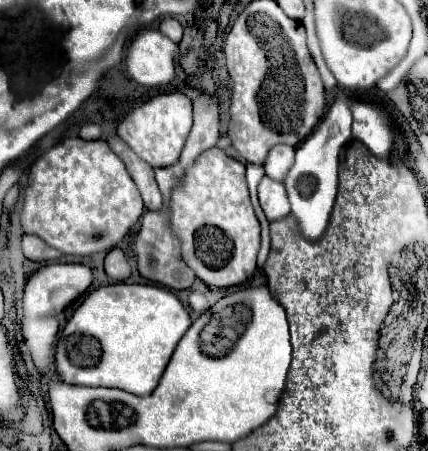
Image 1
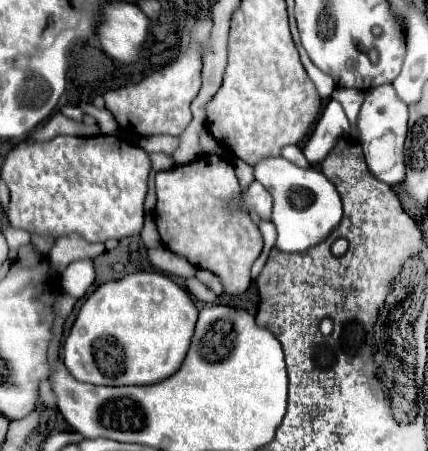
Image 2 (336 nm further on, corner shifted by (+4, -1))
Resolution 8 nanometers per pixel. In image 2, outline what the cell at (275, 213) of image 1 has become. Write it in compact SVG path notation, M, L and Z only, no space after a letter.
M253 181L249 189L243 193L243 207L247 211L255 209L261 219L271 219L271 207L273 207L271 193L267 193L267 189L259 185L259 181Z

